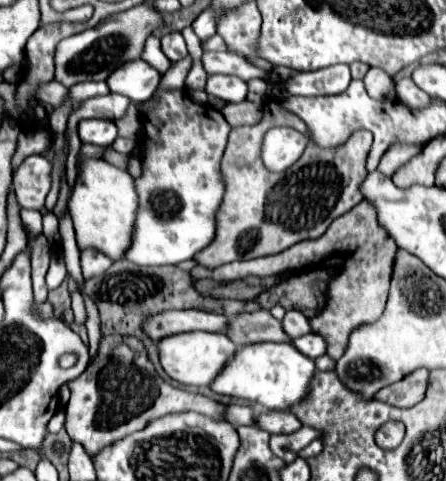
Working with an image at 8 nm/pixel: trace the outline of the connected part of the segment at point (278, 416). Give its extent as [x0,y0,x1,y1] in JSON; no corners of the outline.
[254,410,300,434]

